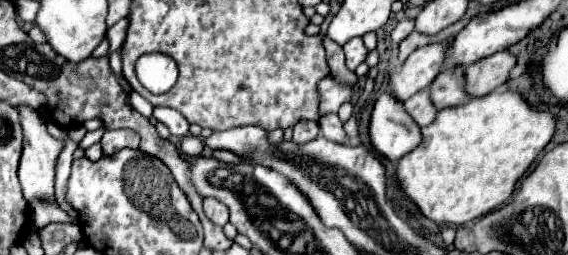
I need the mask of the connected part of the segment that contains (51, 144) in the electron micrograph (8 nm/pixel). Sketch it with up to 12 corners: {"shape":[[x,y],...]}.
{"shape":[[19,107],[25,133],[19,183],[27,203],[55,203],[63,141],[39,113]]}

